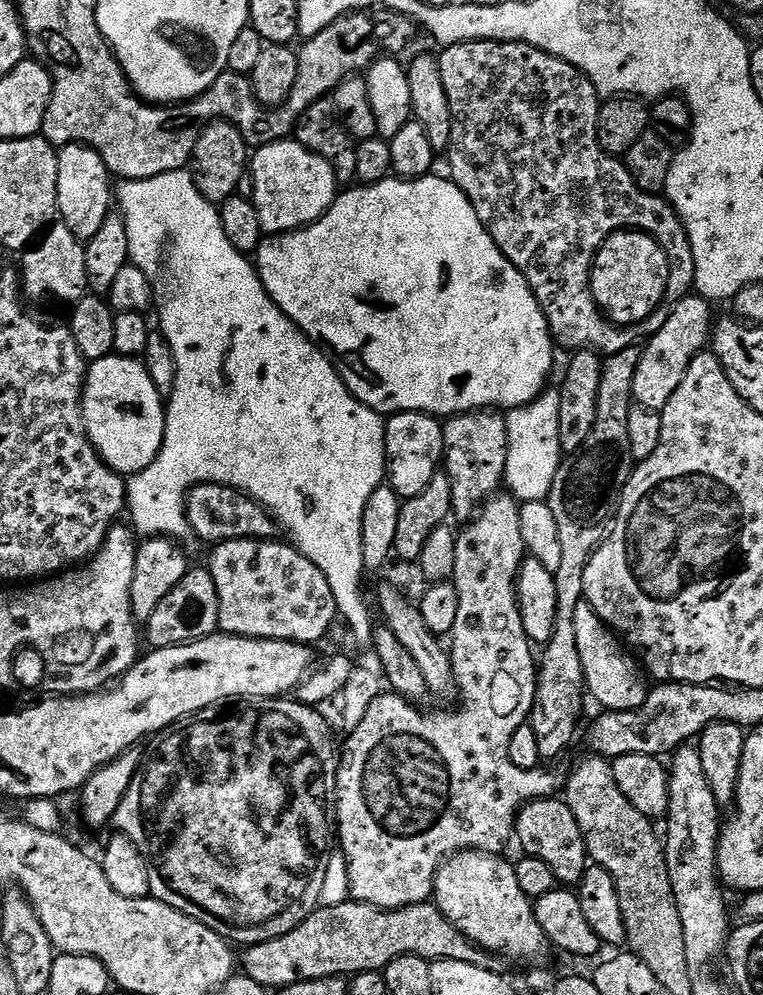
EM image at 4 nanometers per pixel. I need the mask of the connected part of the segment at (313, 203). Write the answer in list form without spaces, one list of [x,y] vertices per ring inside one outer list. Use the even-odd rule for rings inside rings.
[[[294,138],[263,144],[250,156],[250,175],[254,182],[252,205],[258,210],[258,222],[262,222],[265,234],[271,228],[281,232],[294,232],[306,228],[320,219],[338,195],[336,175],[318,154],[306,150]]]

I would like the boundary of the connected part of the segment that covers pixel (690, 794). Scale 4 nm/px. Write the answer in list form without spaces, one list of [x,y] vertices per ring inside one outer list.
[[[681,746],[671,753],[670,760],[668,815],[663,825],[664,832],[662,828],[664,862],[682,920],[685,958],[688,959],[689,969],[696,970],[719,952],[721,955],[730,935],[725,916],[728,910],[724,905],[725,893],[716,870],[716,845],[722,827],[722,810],[716,803],[710,784],[706,782],[699,747]]]

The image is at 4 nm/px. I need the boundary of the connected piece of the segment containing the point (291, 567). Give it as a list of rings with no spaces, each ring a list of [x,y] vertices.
[[[276,538],[271,540],[227,540],[211,549],[212,564],[210,563],[210,571],[214,578],[214,586],[218,586],[219,631],[225,636],[245,636],[255,640],[285,640],[295,644],[316,646],[316,643],[331,630],[332,623],[337,623],[338,620],[334,590],[330,590],[330,582],[326,582],[326,574],[322,574],[322,570],[318,570],[318,566],[314,566],[314,562],[307,560],[291,543],[279,544],[278,541],[279,539]]]

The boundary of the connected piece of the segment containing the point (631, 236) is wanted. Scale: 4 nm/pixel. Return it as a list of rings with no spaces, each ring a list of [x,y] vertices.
[[[617,229],[596,252],[591,268],[591,292],[597,307],[609,321],[636,326],[665,299],[669,260],[661,244],[643,229]]]

